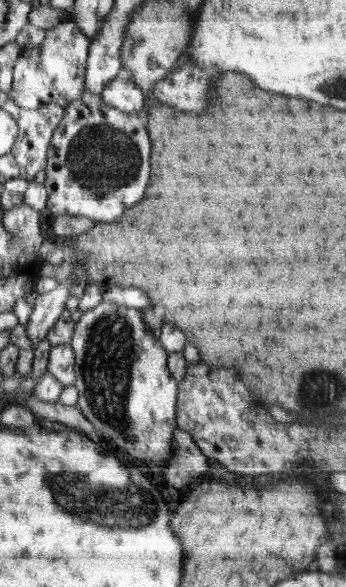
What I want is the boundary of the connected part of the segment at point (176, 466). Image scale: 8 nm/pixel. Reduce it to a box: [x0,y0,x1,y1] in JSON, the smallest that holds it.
[162,426,211,488]

